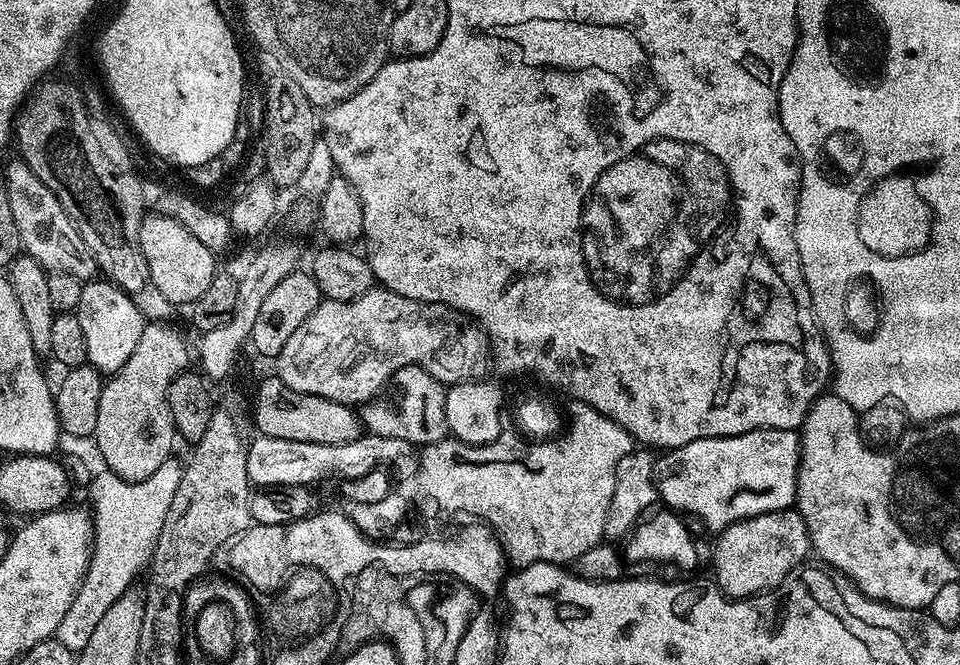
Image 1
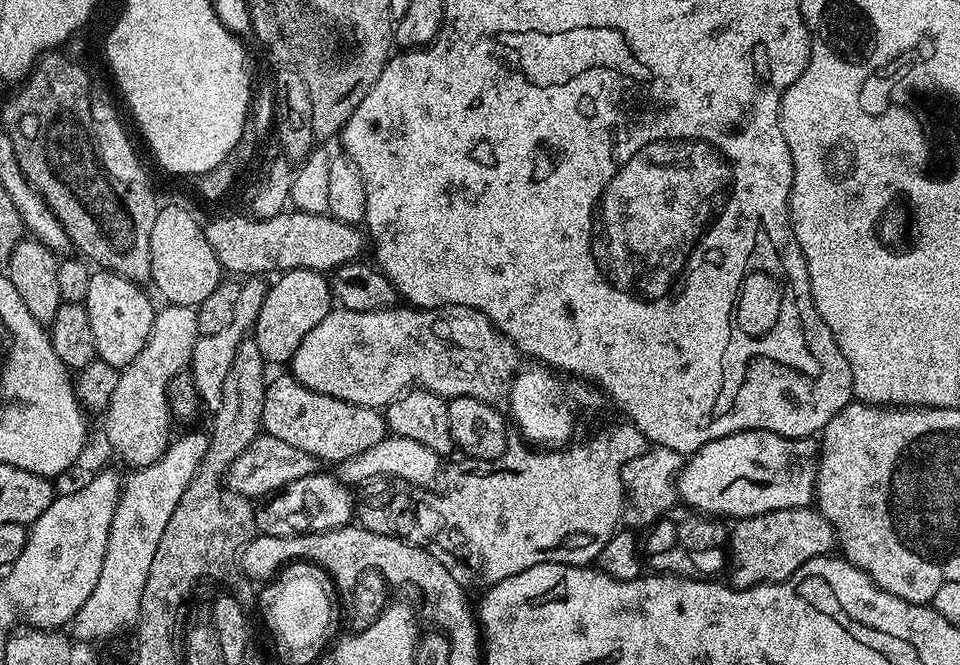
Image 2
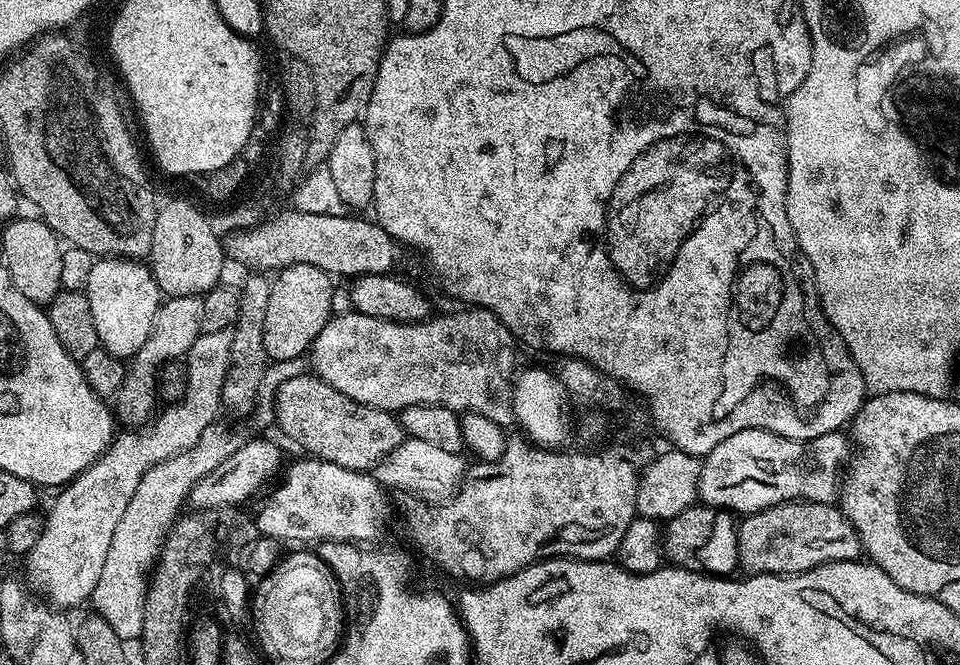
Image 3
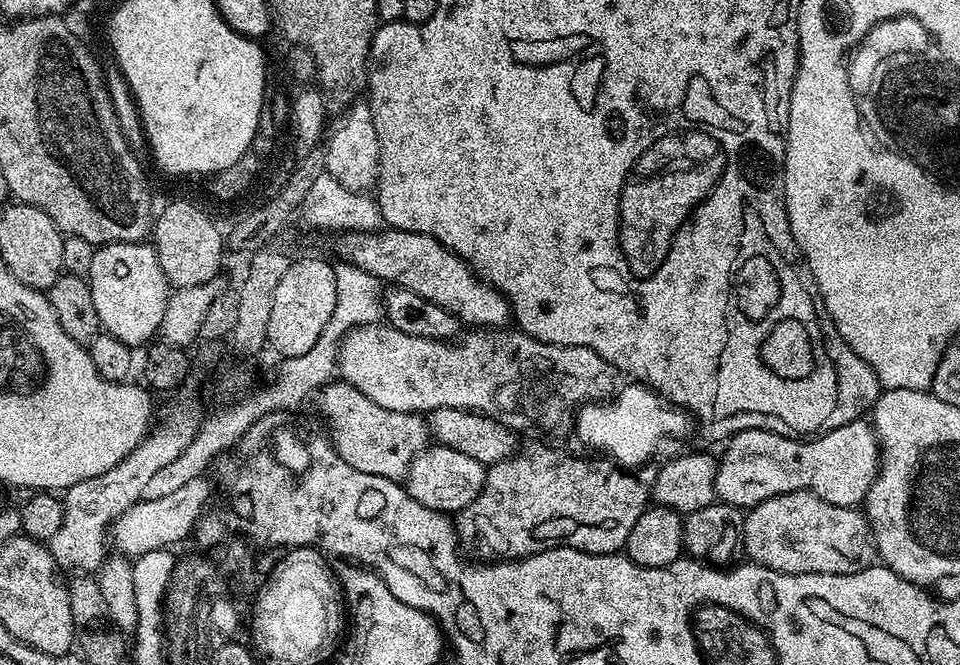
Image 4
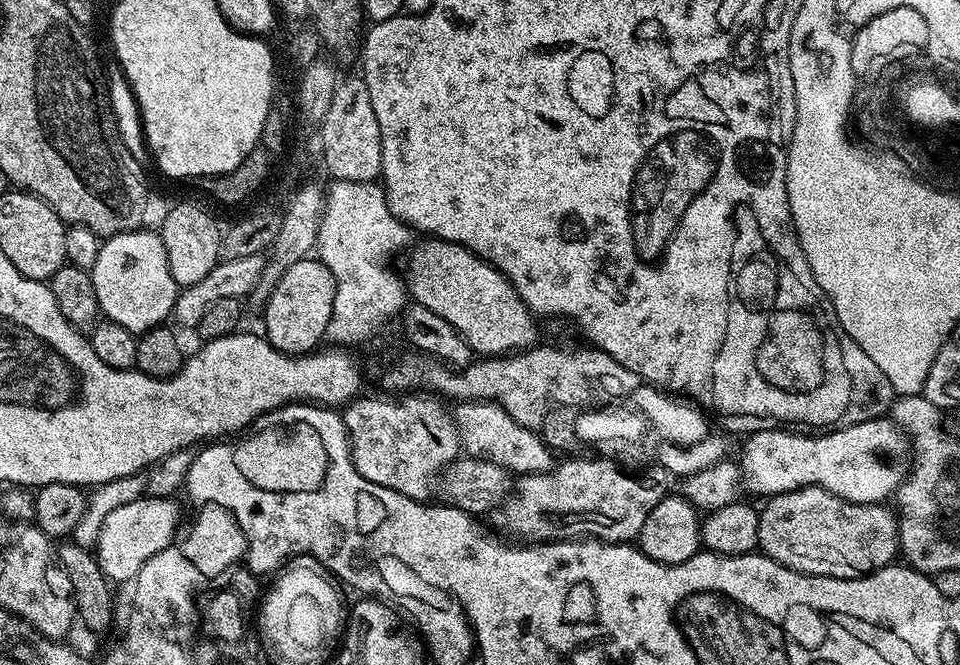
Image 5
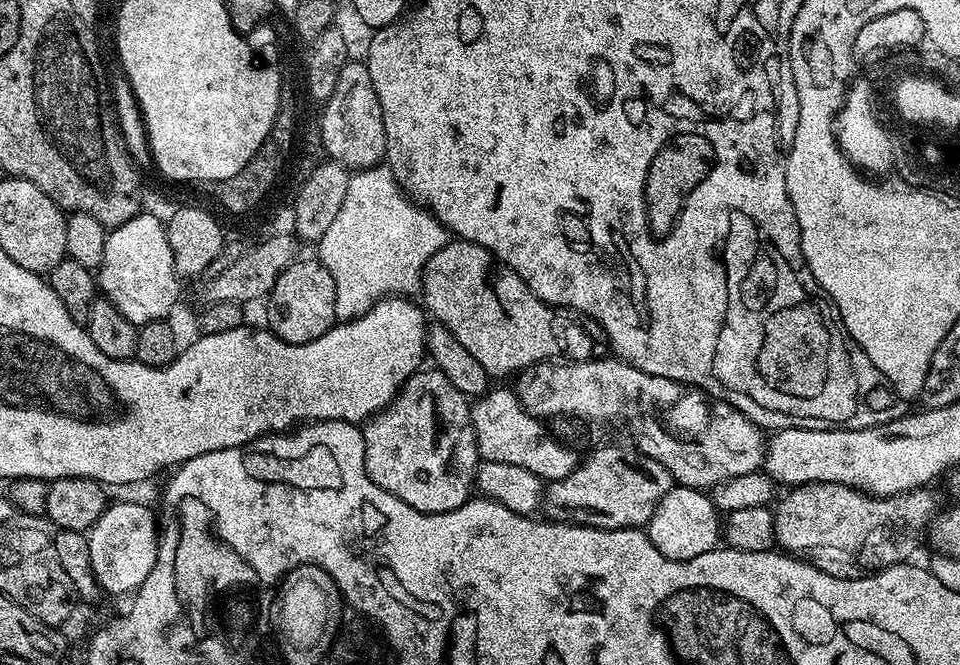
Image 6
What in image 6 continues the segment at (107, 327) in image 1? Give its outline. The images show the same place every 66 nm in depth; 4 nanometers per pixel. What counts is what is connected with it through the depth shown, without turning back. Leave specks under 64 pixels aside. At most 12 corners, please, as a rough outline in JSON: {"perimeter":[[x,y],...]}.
{"perimeter":[[164,220],[108,233],[98,288],[139,326],[171,317],[182,280]]}

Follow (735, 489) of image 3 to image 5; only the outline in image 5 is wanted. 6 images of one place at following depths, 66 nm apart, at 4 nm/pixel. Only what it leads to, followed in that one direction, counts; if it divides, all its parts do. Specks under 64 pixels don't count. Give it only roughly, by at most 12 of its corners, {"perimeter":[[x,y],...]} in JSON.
{"perimeter":[[891,419],[795,436],[768,426],[738,457],[771,498],[817,484],[855,504],[899,489],[910,446]]}

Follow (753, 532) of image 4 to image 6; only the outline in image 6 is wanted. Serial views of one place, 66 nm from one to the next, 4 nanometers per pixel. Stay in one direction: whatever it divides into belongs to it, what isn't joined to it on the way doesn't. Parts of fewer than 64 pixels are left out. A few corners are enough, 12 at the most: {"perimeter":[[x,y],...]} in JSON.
{"perimeter":[[798,484],[776,544],[856,580],[913,559],[938,511],[927,487],[869,496]]}

